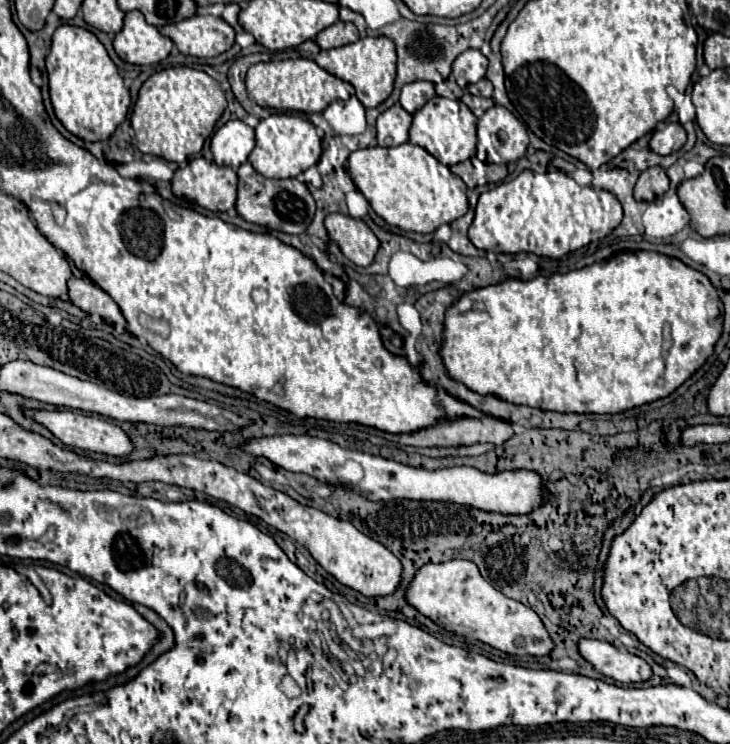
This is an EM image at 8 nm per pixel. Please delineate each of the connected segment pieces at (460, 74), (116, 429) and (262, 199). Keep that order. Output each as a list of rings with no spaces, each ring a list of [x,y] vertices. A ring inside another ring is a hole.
[[[466,50],[454,60],[452,74],[456,76],[456,82],[464,88],[466,84],[482,80],[486,68],[488,68],[488,58],[480,50]]]
[[[42,410],[42,412],[28,412],[28,414],[36,422],[44,424],[66,446],[76,446],[76,448],[82,448],[82,450],[108,454],[108,456],[128,456],[134,450],[134,444],[128,438],[128,434],[120,426],[116,426],[116,424],[104,420],[104,418],[84,416],[84,414],[76,414],[76,412],[70,412],[70,410],[52,410],[52,412]]]
[[[250,162],[242,164],[238,168],[238,200],[236,210],[246,222],[254,222],[260,226],[268,226],[272,230],[288,232],[288,234],[302,234],[310,226],[316,204],[314,198],[304,182],[298,178],[286,178],[286,180],[268,180],[262,174],[258,174]]]

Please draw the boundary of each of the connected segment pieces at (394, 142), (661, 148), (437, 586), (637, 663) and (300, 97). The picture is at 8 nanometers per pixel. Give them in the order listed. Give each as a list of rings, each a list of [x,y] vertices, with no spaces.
[[[394,104],[386,112],[378,116],[376,128],[378,128],[378,146],[400,146],[408,142],[408,128],[412,124],[412,116],[400,106]]]
[[[668,122],[664,126],[658,126],[652,132],[650,150],[660,154],[660,156],[666,156],[666,154],[678,152],[684,146],[684,142],[686,142],[684,128],[678,122]]]
[[[450,560],[422,566],[406,592],[406,600],[420,614],[428,616],[446,630],[470,640],[480,640],[500,652],[514,656],[546,656],[550,650],[554,650],[554,642],[538,614],[530,606],[504,596],[500,590],[488,584],[478,566],[470,560]]]
[[[580,640],[580,654],[604,676],[614,678],[616,682],[632,684],[646,682],[652,678],[652,668],[640,656],[622,652],[616,646],[600,640]]]
[[[296,58],[296,60],[280,60],[280,62],[260,62],[248,68],[246,88],[250,100],[254,100],[262,108],[276,110],[298,110],[298,112],[322,112],[330,102],[336,100],[336,90],[332,84],[334,76],[322,70],[314,60]]]

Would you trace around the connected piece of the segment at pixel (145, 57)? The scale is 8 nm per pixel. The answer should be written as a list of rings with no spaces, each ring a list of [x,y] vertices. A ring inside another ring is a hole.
[[[140,10],[126,12],[124,28],[114,38],[116,54],[130,64],[156,64],[164,60],[172,50],[170,38],[162,36],[156,26],[144,20]]]

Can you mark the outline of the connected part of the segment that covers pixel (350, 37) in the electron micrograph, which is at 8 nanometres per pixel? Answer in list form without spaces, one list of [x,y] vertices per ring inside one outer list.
[[[338,20],[332,26],[328,26],[326,30],[322,30],[316,36],[316,44],[322,50],[330,50],[330,48],[338,48],[338,46],[344,46],[344,44],[352,44],[356,40],[360,40],[356,26],[352,22],[342,22],[342,20]]]

